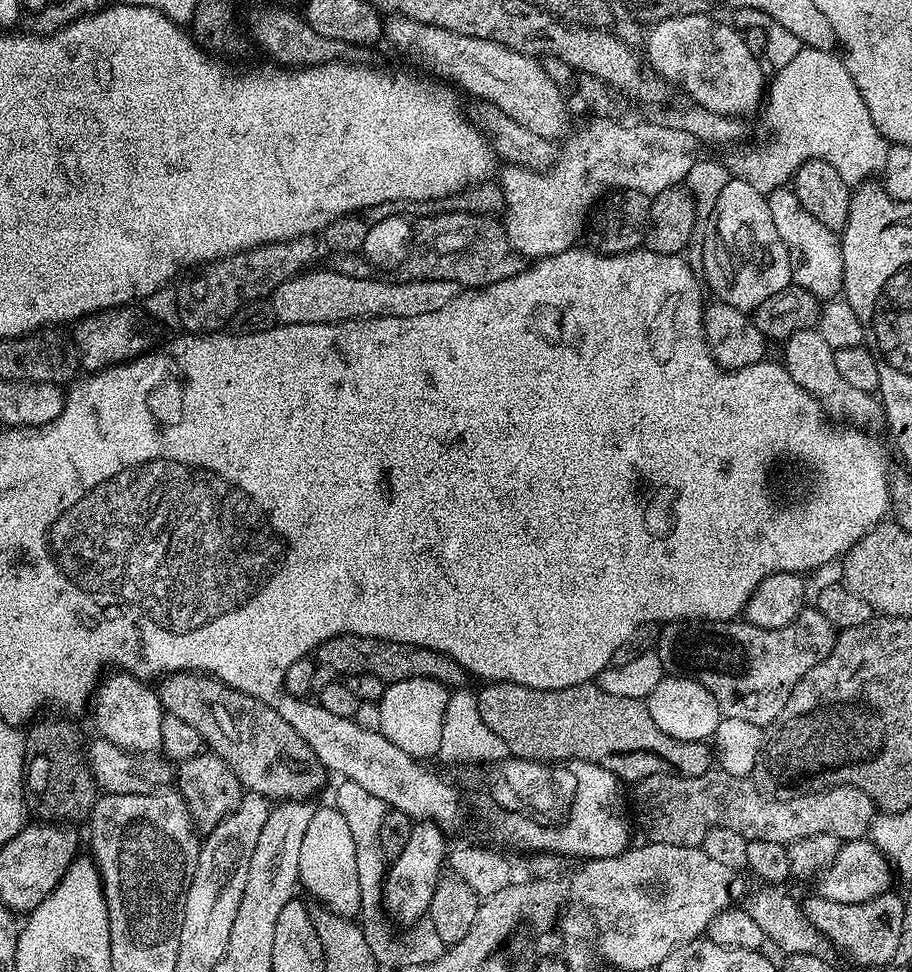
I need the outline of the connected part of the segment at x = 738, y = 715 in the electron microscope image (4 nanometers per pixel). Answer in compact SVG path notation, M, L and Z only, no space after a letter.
M808 606L808 607L805 607L804 611L802 611L798 614L798 618L794 618L794 622L790 622L790 626L782 626L778 630L762 630L758 626L754 626L753 624L749 624L747 622L741 622L739 619L734 619L734 620L701 620L699 622L694 621L694 620L686 620L686 621L680 622L677 624L669 622L660 628L660 637L658 637L656 640L656 647L654 650L658 654L658 658L662 662L662 666L664 667L665 673L676 674L676 673L681 672L681 673L683 673L683 675L691 676L693 680L697 680L697 682L699 682L702 686L706 686L706 690L710 690L710 694L714 694L714 702L718 702L718 706L720 707L720 714L721 714L721 717L723 717L723 719L725 719L725 720L741 720L742 722L754 722L755 724L759 724L761 726L767 726L767 725L772 724L774 722L774 718L778 718L778 714L782 710L782 706L786 702L786 698L790 698L790 694L794 690L794 686L796 685L796 683L799 682L799 680L801 680L801 678L803 678L804 675L807 674L811 668L813 668L814 666L818 666L818 662L822 662L822 658L826 658L826 654L830 654L830 650L834 646L834 642L836 641L837 635L838 635L837 629L833 628L830 621L828 619L826 619L826 617L824 617L822 615L822 613L820 613L820 611L818 611L817 608L815 608L814 606Z

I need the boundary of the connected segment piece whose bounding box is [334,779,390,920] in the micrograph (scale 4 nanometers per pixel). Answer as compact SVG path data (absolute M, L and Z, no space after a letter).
M341 779L336 788L334 807L346 818L346 827L350 830L350 838L354 838L354 862L358 866L358 890L360 891L360 916L363 919L376 920L380 916L380 899L386 896L386 877L390 862L386 854L382 854L380 827L383 814L380 812L384 803L370 790L362 790L358 782Z

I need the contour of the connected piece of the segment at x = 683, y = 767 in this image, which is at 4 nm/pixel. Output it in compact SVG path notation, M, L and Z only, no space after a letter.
M488 682L483 687L475 693L478 712L486 726L502 742L506 742L509 753L517 760L572 760L581 764L597 764L617 776L621 782L635 782L643 780L645 776L698 778L698 774L706 774L713 767L714 756L705 741L679 740L670 738L670 734L662 734L662 730L654 726L654 718L650 718L645 701L606 694L599 683L589 682L562 690L534 690L530 686L518 686L510 682Z

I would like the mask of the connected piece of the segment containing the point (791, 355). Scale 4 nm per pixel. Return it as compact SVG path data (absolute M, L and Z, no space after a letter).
M815 327L803 328L789 336L783 341L784 357L782 363L785 370L806 390L816 401L824 408L824 412L830 418L836 416L849 416L849 421L855 422L860 426L872 424L882 416L882 405L873 393L857 390L856 387L850 386L842 374L838 374L838 369L834 366L834 349L822 338L822 334Z

